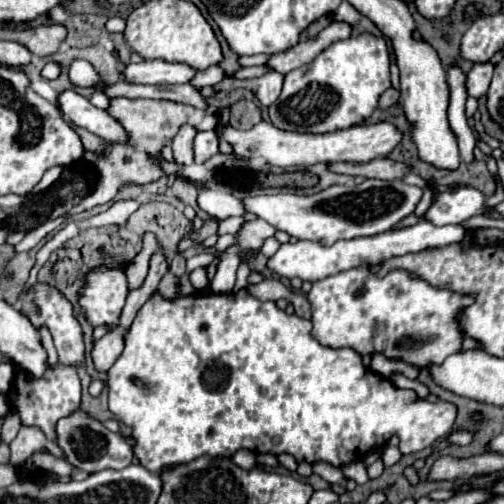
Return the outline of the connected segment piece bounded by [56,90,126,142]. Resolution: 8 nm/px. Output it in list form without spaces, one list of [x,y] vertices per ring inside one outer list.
[[[64,90],[56,96],[56,102],[60,104],[60,110],[64,112],[64,116],[74,122],[76,126],[82,126],[86,130],[90,130],[92,134],[108,140],[108,142],[124,142],[126,134],[122,130],[122,126],[108,116],[108,112],[94,108],[88,98],[80,96],[74,90]]]

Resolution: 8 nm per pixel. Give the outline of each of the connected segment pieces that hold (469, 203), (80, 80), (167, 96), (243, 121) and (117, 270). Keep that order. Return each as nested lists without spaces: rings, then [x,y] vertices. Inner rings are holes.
[[[464,186],[458,192],[440,192],[424,216],[434,224],[444,226],[460,224],[472,216],[490,212],[492,208],[486,206],[486,196],[476,188]]]
[[[74,60],[68,68],[68,76],[70,76],[70,82],[74,86],[96,86],[96,84],[100,84],[98,74],[94,72],[94,68],[86,60]]]
[[[116,82],[106,88],[108,96],[128,96],[128,98],[160,98],[160,100],[174,100],[182,104],[190,104],[198,110],[206,110],[208,104],[204,96],[192,84],[172,84],[172,86],[140,86],[140,84],[126,84]]]
[[[240,100],[230,106],[230,126],[238,130],[250,130],[262,120],[262,112],[254,100]]]
[[[118,262],[114,266],[100,264],[100,266],[90,268],[86,272],[86,276],[82,278],[82,286],[78,290],[78,306],[80,306],[80,312],[84,314],[86,322],[92,328],[98,328],[98,326],[118,328],[120,326],[120,312],[122,312],[126,296],[130,292],[128,280],[126,280],[126,266],[128,266],[126,262]]]

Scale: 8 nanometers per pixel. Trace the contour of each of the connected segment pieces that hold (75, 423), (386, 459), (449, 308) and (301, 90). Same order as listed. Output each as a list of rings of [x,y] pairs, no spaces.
[[[74,410],[70,416],[64,416],[56,424],[56,444],[64,452],[64,460],[76,470],[84,470],[88,474],[96,474],[102,470],[122,470],[132,462],[132,446],[124,440],[124,436],[110,432],[102,422],[98,422],[92,414],[84,410]]]
[[[386,444],[386,446],[384,446],[384,450],[382,450],[382,456],[380,456],[380,458],[382,458],[384,466],[386,466],[386,468],[390,468],[392,464],[396,464],[396,462],[400,460],[400,456],[402,456],[402,454],[400,454],[400,450],[398,450],[398,448],[394,448],[394,446]]]
[[[366,266],[314,282],[308,300],[312,304],[312,334],[322,346],[354,348],[360,356],[384,354],[420,370],[438,366],[446,356],[462,352],[464,332],[460,314],[474,304],[474,296],[436,288],[404,268],[376,276]]]
[[[372,34],[352,36],[348,40],[338,40],[326,50],[322,50],[314,62],[288,72],[284,78],[282,94],[274,104],[268,108],[270,122],[288,132],[312,132],[312,134],[326,134],[336,132],[342,128],[350,128],[354,124],[362,124],[372,112],[378,108],[380,96],[390,88],[390,54],[384,38],[376,38]]]

